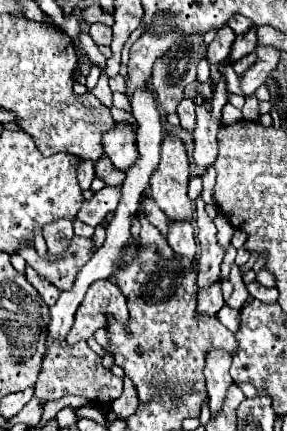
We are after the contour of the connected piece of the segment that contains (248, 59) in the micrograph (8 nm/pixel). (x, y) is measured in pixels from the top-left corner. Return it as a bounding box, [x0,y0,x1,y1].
[233,53,255,77]

